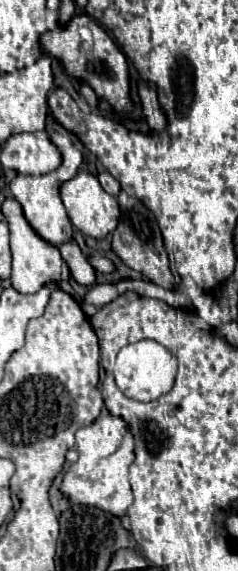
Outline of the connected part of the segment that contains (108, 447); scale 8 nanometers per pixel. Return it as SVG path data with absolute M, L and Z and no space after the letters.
M98 417L94 423L76 431L76 447L78 461L70 463L60 493L72 503L96 507L122 519L134 501L128 483L128 467L134 461L134 439L128 425L120 417Z

